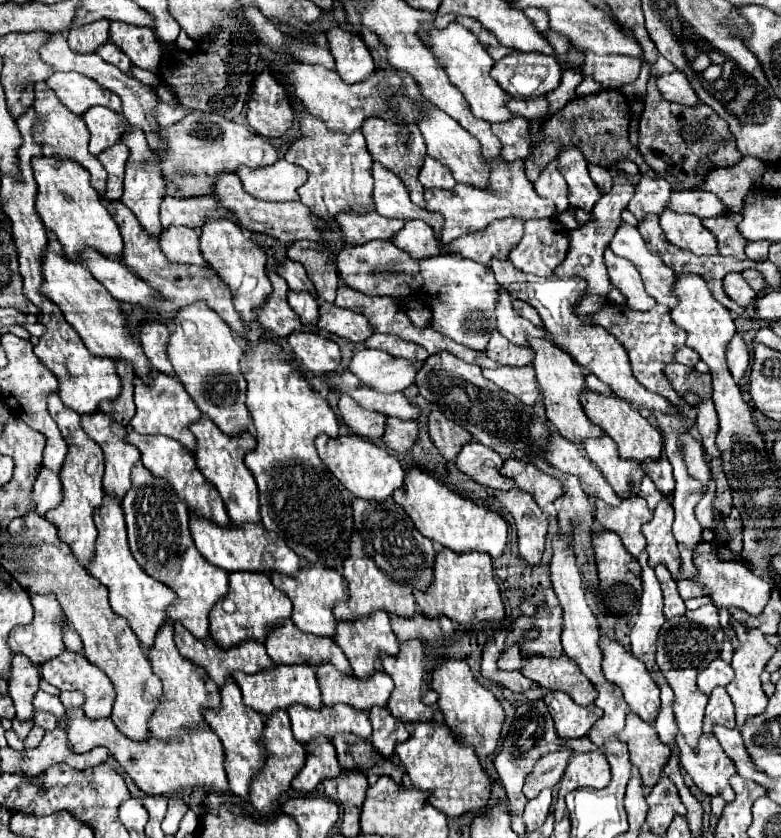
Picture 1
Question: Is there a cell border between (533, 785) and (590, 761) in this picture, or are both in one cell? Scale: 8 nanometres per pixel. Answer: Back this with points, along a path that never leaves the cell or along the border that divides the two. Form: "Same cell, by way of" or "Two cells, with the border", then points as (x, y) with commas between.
Two cells, with the border (557, 787), (560, 783), (560, 780), (562, 779), (562, 776), (564, 775), (565, 769), (567, 768), (570, 758), (574, 754)

